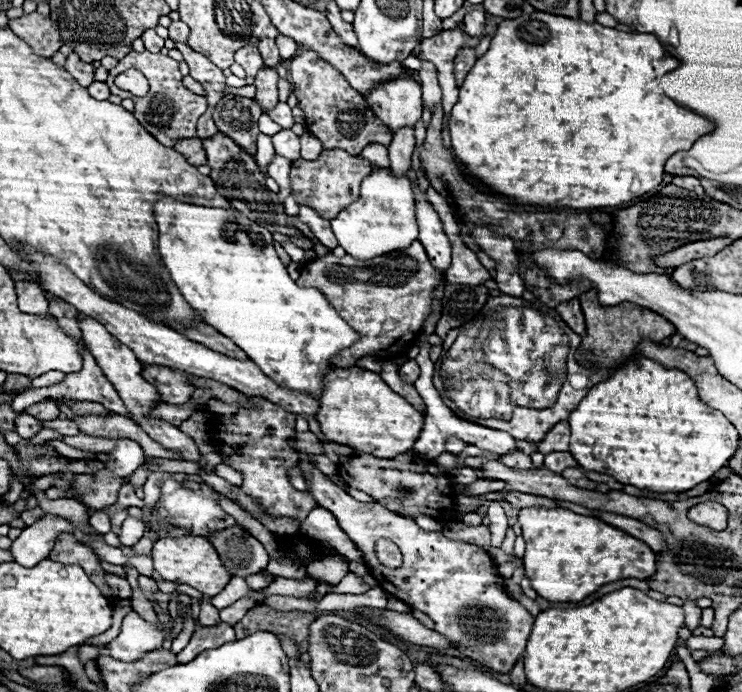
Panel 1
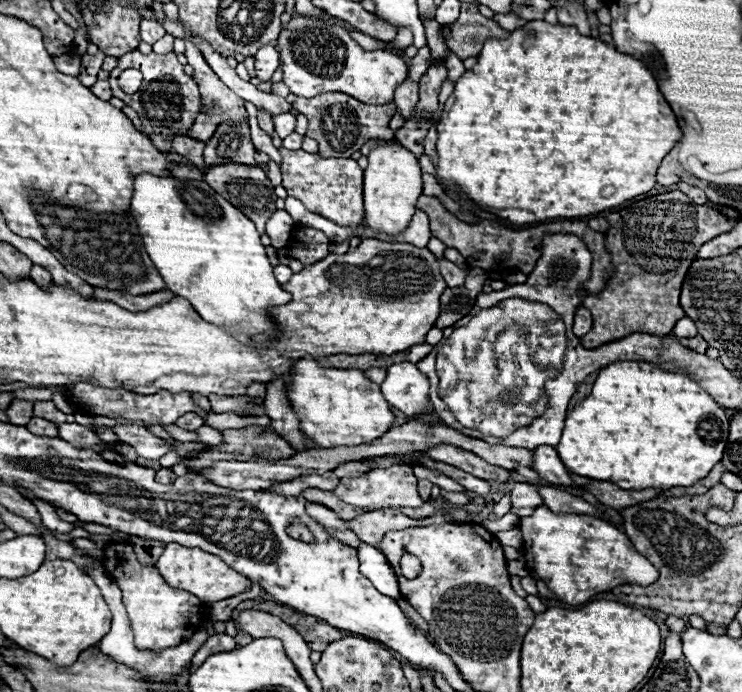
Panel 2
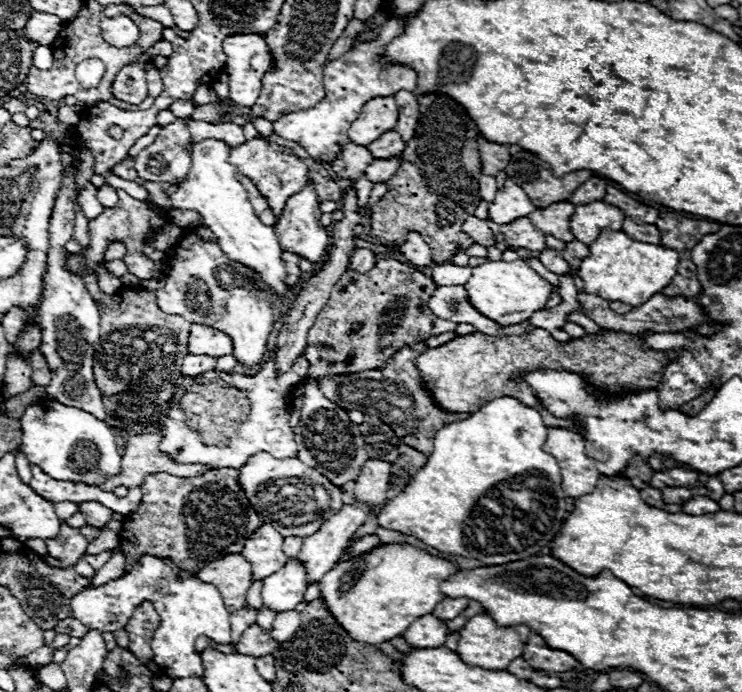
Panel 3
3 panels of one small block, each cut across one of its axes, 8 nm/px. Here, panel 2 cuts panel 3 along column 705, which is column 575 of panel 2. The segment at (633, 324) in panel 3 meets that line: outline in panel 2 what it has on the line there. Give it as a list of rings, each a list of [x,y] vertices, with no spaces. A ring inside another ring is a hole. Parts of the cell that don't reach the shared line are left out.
[[[580,306],[580,308],[576,310],[576,314],[574,314],[574,334],[576,334],[576,336],[584,336],[584,334],[590,332],[590,328],[592,328],[590,312],[588,312],[584,306]]]

